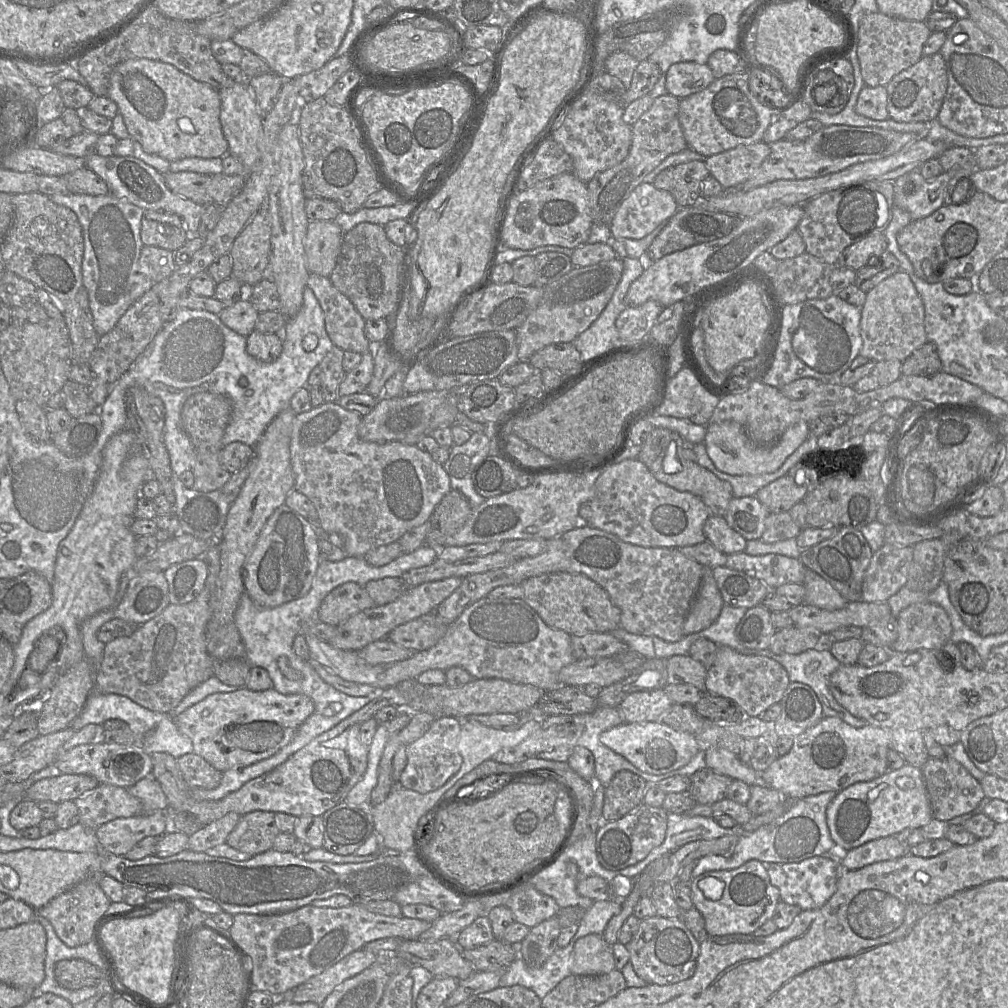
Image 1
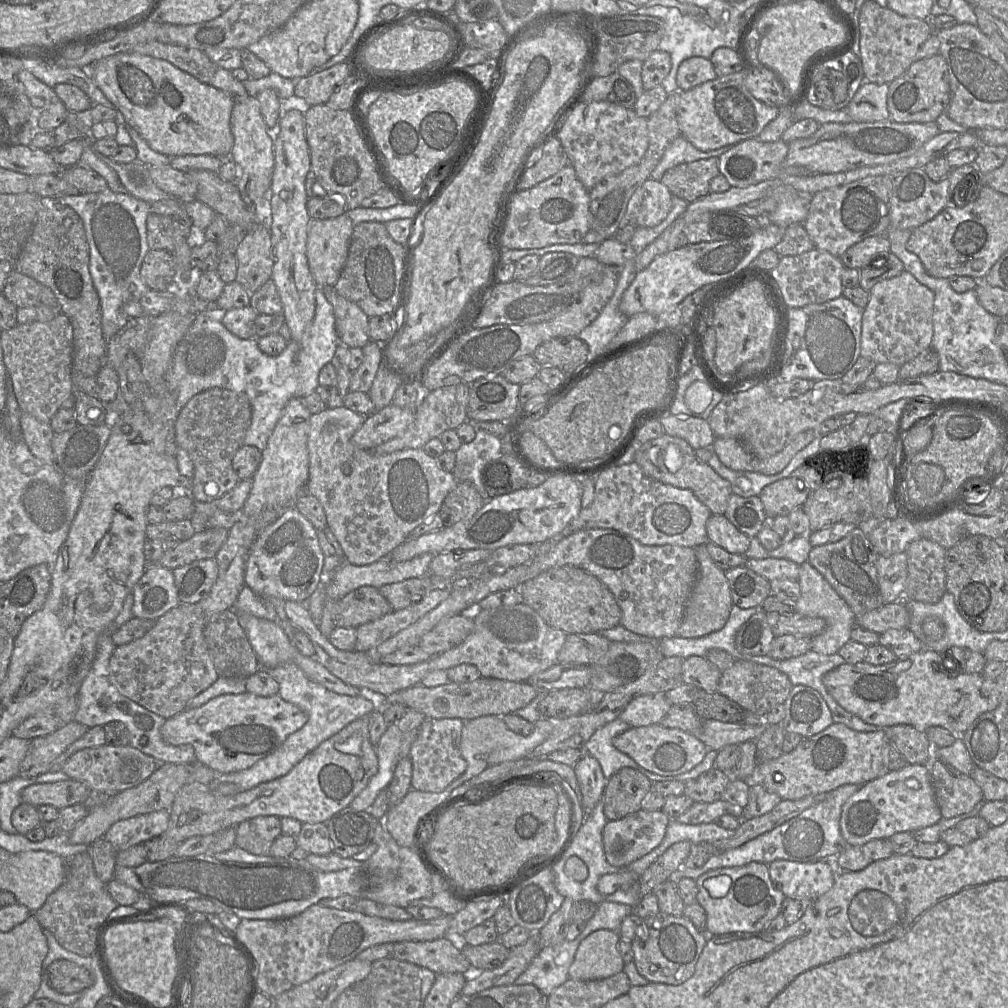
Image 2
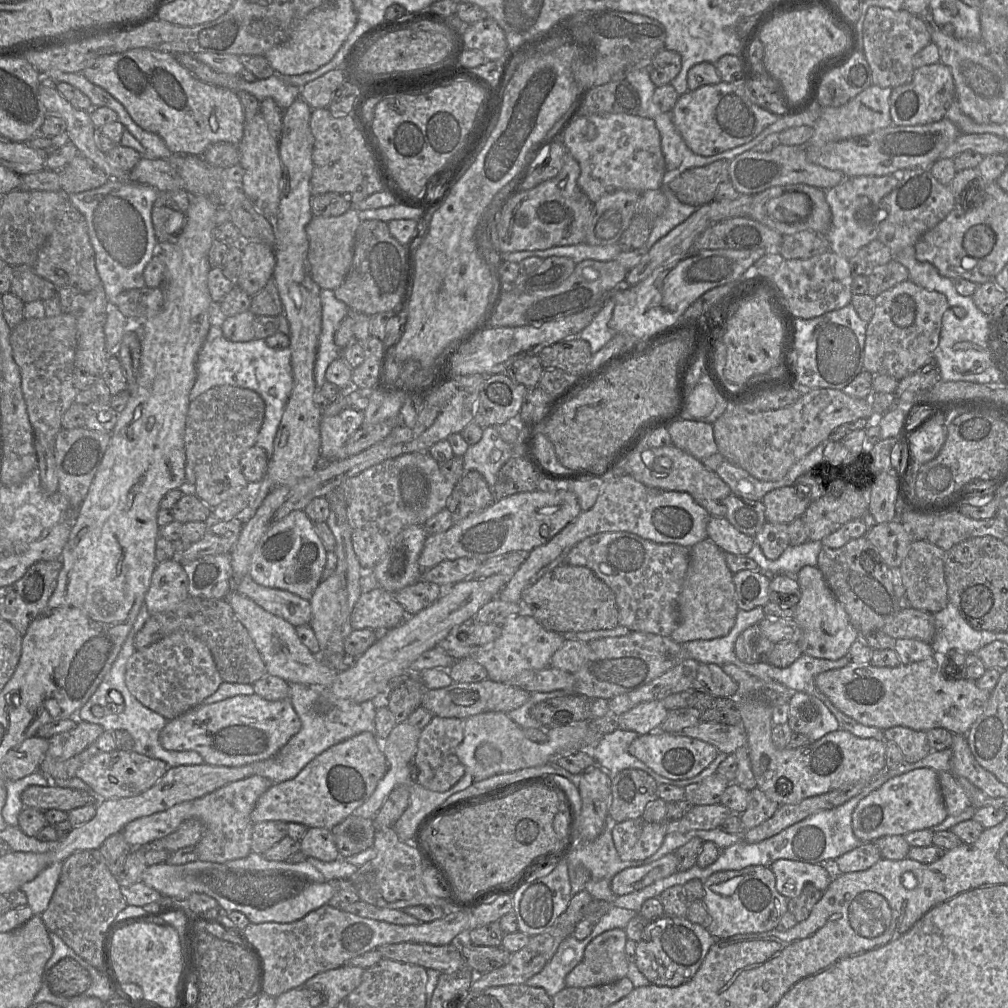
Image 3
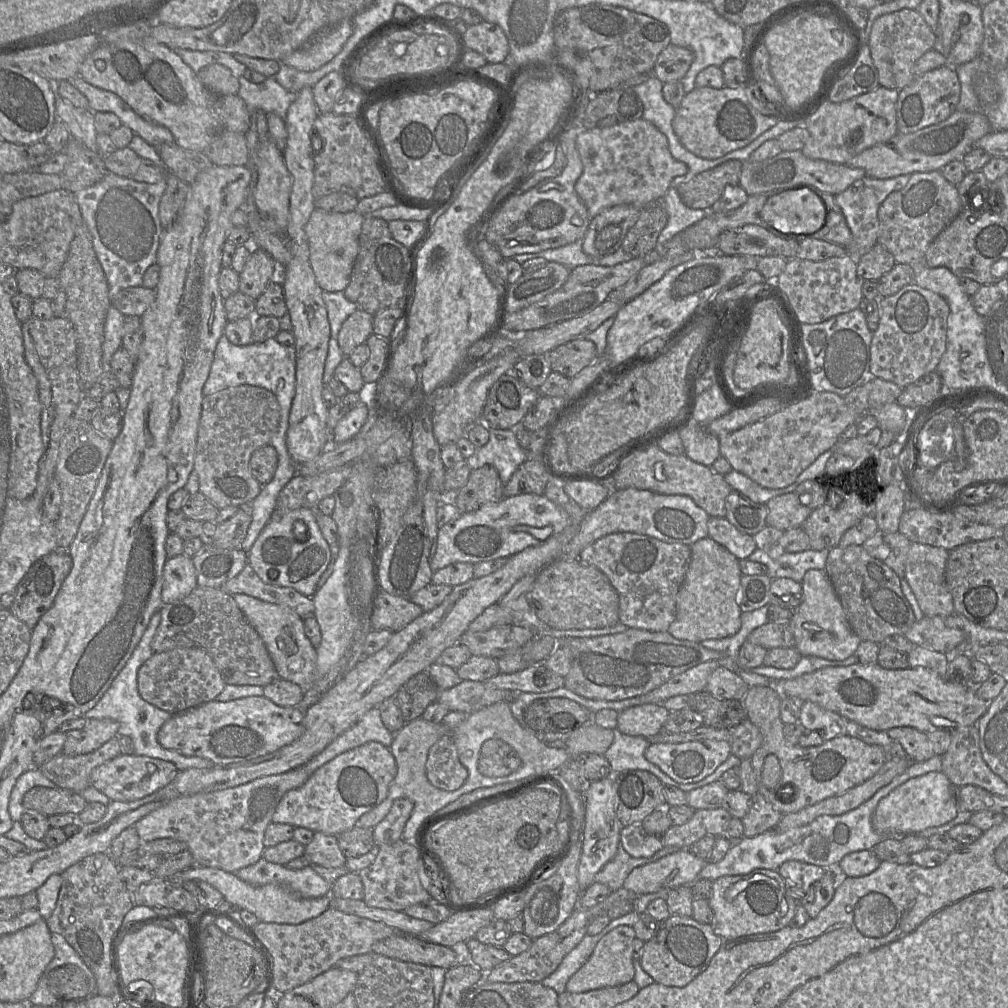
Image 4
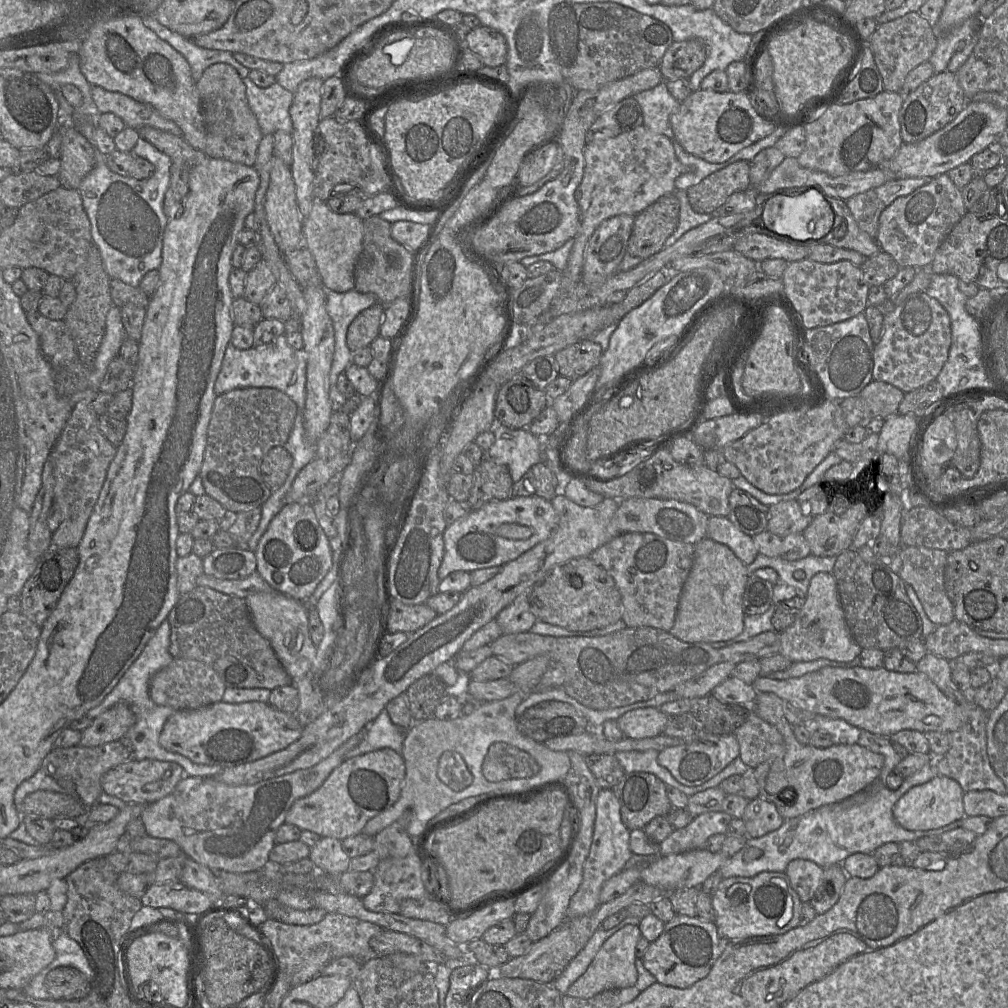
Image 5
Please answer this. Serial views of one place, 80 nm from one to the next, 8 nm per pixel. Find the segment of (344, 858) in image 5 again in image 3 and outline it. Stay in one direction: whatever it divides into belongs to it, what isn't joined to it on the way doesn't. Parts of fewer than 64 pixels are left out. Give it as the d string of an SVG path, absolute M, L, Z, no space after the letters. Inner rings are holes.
M308 828L300 840L301 851L308 857L331 862L340 857L333 835L326 828Z

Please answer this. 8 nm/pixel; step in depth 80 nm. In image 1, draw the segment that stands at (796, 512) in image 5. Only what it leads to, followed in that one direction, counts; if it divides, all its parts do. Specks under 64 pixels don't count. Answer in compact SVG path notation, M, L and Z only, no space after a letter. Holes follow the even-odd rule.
M784 475L761 488L755 496L768 513L781 513L789 512L795 504L803 501L809 490Z

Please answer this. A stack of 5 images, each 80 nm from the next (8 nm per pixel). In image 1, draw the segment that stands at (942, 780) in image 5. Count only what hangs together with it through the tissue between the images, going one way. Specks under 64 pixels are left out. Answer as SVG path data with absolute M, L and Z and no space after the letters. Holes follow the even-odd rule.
M905 763L898 770L887 771L876 779L857 782L841 790L827 807L826 819L832 840L845 851L871 840L895 836L906 828L922 828L933 819L933 814L921 768Z

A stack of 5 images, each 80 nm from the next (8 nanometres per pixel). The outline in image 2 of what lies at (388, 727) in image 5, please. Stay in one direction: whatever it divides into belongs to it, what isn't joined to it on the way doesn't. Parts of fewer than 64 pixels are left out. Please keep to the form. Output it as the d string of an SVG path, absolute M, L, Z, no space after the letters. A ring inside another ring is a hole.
M293 662L284 663L267 669L279 684L279 695L285 701L296 705L308 715L304 726L290 734L288 738L271 754L258 760L246 770L218 774L218 783L231 783L242 791L249 790L263 782L268 782L286 775L308 753L316 749L354 720L368 715L378 708L378 701L370 694L348 696L337 694L310 680Z

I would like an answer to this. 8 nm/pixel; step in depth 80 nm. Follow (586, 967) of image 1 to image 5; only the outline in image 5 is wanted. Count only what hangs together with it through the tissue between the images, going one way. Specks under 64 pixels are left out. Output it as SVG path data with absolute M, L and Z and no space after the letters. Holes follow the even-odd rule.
M626 925L615 932L603 943L587 970L568 988L567 995L590 998L605 990L635 986L638 979L635 951L641 937L638 925Z

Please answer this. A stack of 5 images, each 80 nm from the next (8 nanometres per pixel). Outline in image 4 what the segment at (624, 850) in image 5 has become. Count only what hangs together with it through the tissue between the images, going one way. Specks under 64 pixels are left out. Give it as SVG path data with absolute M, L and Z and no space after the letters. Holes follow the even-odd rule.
M613 775L591 781L585 794L582 853L578 864L578 883L582 891L594 883L595 875L616 855L622 827L615 813Z

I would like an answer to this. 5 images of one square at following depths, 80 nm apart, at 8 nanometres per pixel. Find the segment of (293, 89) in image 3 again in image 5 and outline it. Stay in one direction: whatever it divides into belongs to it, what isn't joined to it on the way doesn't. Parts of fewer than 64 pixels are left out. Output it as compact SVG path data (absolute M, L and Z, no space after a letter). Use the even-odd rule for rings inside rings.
M249 78L242 79L246 87L246 97L263 135L273 135L281 130L291 134L293 130L289 108L294 94L278 83L260 88Z

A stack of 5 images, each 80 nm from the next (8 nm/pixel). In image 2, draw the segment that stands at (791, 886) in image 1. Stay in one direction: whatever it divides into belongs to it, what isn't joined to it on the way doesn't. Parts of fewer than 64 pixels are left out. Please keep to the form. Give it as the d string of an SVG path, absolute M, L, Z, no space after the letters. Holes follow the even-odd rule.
M775 860L768 864L768 870L774 886L790 899L815 900L834 884L833 871L823 861Z

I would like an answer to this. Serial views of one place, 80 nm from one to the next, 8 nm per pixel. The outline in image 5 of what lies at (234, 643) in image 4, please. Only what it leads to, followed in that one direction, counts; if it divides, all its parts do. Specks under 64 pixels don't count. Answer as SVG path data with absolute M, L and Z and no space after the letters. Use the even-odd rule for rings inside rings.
M196 586L179 600L170 611L170 653L174 658L186 658L203 662L212 667L226 687L274 688L292 684L291 677L283 668L269 641L255 628L244 598L228 595L206 586Z

